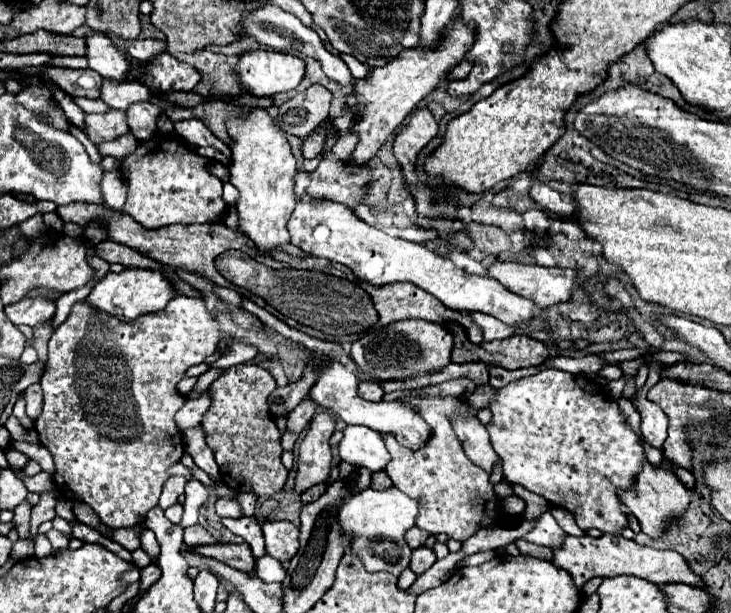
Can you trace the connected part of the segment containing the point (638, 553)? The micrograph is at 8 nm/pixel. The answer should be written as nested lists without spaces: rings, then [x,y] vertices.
[[[568,535],[564,545],[560,549],[554,549],[554,561],[556,567],[570,571],[574,587],[582,591],[582,585],[592,577],[616,577],[616,575],[634,575],[640,579],[646,579],[650,583],[662,585],[662,583],[686,583],[692,587],[704,587],[702,579],[692,573],[686,559],[680,553],[674,551],[660,551],[652,547],[642,547],[630,539],[624,539],[622,535],[602,535],[602,537],[572,537]]]

